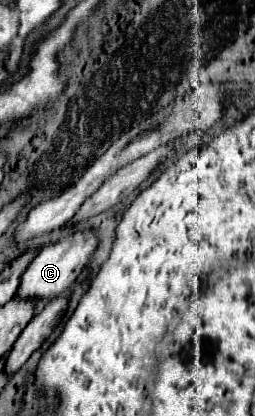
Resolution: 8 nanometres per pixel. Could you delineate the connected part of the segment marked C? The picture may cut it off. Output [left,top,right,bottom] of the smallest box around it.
[16,231,98,307]

